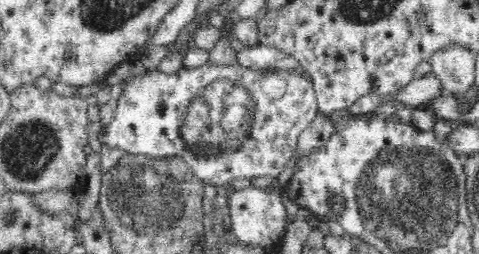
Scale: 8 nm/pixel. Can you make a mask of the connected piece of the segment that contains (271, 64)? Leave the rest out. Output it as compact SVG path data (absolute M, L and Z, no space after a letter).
M264 43L254 47L246 47L235 54L236 60L250 69L296 69L300 68L300 61L292 54L281 51L278 47Z

